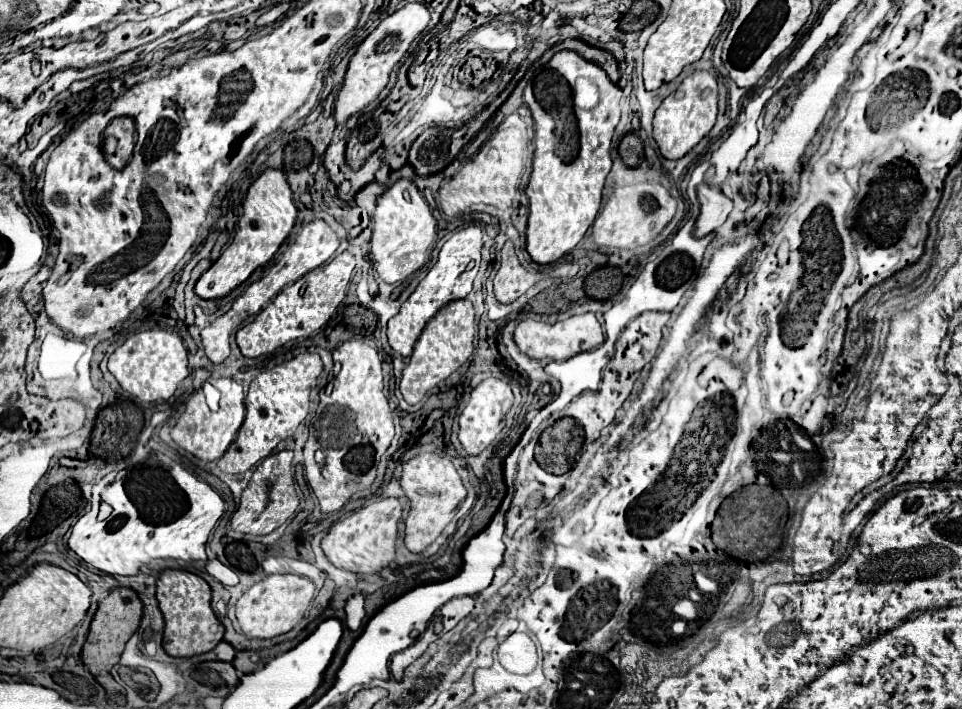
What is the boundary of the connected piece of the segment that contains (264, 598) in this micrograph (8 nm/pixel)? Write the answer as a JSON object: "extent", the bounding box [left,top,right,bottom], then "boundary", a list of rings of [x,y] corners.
{"extent":[235,573,315,639],"boundary":[[[295,573],[267,575],[265,579],[257,581],[241,595],[241,599],[235,605],[237,607],[235,617],[239,621],[241,631],[249,639],[253,639],[253,637],[271,639],[271,637],[291,631],[303,619],[313,597],[315,597],[315,585],[307,577],[301,577]]]}

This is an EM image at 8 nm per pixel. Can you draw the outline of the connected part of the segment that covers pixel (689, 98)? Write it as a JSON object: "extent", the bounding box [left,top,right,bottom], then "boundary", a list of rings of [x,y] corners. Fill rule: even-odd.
{"extent":[653,71,717,159],"boundary":[[[695,71],[681,81],[677,91],[663,99],[653,119],[653,139],[665,159],[681,159],[715,125],[717,117],[717,81],[707,71]]]}

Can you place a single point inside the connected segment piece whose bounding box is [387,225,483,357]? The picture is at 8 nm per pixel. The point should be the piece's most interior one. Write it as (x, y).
(450, 278)

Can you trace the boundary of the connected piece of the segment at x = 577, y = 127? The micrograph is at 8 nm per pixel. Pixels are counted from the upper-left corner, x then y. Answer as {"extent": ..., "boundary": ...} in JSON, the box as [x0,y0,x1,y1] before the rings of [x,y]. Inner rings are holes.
{"extent":[525,51,621,263],"boundary":[[[557,51],[549,63],[541,67],[537,77],[531,81],[533,95],[525,97],[527,105],[531,109],[533,121],[535,121],[535,157],[533,157],[533,171],[527,185],[527,197],[529,197],[529,223],[527,223],[527,253],[535,263],[553,263],[583,239],[587,229],[593,225],[599,209],[601,209],[601,191],[607,173],[611,171],[611,157],[609,157],[609,145],[613,131],[619,123],[619,99],[621,89],[613,85],[607,77],[607,73],[593,65],[591,61],[585,61],[579,53],[573,51]],[[585,77],[591,79],[599,87],[599,103],[593,109],[577,109],[573,107],[575,123],[571,125],[571,89],[575,79]]]}

